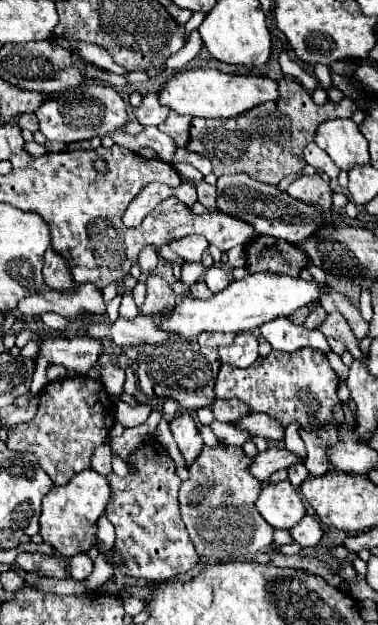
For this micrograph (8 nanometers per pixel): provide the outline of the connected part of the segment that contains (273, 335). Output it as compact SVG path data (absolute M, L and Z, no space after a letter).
M276 318L276 322L268 322L260 326L260 332L270 342L270 346L278 352L294 352L302 346L318 348L324 354L330 352L330 346L324 334L320 334L320 330L306 330L304 326L296 326L286 318Z

